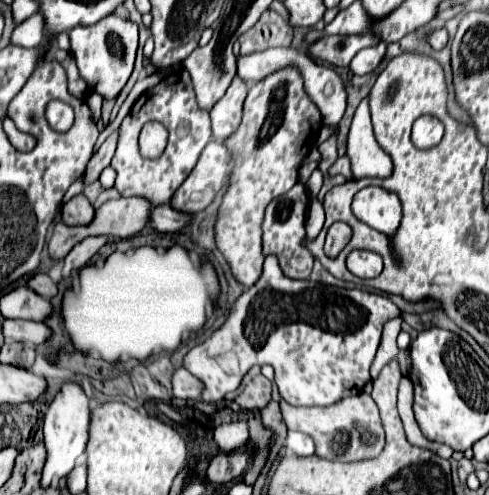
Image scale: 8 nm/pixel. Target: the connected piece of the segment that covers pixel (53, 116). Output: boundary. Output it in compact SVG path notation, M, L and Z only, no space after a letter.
M51 101L51 105L47 105L47 121L53 129L69 129L73 121L73 109L67 103Z

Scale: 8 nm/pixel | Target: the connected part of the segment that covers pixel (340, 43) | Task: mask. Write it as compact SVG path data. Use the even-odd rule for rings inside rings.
M323 35L317 39L307 55L311 59L321 59L331 63L333 67L347 67L351 59L365 47L379 43L375 37L341 37L341 35Z

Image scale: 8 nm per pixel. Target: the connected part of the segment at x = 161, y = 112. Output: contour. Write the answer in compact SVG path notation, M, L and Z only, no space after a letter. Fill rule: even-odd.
M179 67L179 69L171 71L169 75L165 75L153 89L147 89L133 103L129 115L123 119L119 145L117 145L115 157L111 161L111 167L117 171L115 189L121 193L121 197L145 197L151 205L169 203L175 189L193 171L203 147L209 141L211 141L209 113L197 105L191 77L189 77L187 69ZM149 121L157 121L157 123L165 125L169 131L167 149L163 151L163 155L159 159L143 159L139 153L137 137L141 133L141 127Z

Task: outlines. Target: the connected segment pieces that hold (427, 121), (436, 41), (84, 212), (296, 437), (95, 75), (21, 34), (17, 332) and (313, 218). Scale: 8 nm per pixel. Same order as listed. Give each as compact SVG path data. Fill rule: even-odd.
M425 115L425 117L419 117L415 121L413 135L411 135L415 147L419 147L419 149L433 147L441 141L441 137L443 137L443 125L439 119Z
M437 29L437 31L431 31L427 35L427 43L433 47L433 49L443 49L447 45L447 31L445 29Z
M83 193L75 195L73 199L69 199L67 203L61 205L61 219L67 225L87 225L87 223L91 223L93 213L95 213L95 209Z
M289 431L289 433L287 433L285 447L287 447L289 451L293 451L295 455L301 455L301 457L315 453L315 445L313 445L311 437L307 437L307 435L299 433L299 431Z
M111 13L101 21L97 21L95 25L75 27L69 33L69 39L71 39L71 51L81 71L81 77L87 81L89 89L107 99L117 97L133 71L137 39L139 39L137 23L123 19L117 13Z
M39 13L19 23L11 33L11 45L33 49L39 47L41 43L43 43L43 17L39 17Z
M3 321L3 337L5 341L19 341L25 345L41 345L51 337L51 329L45 323L35 323L35 321Z
M313 199L311 207L309 207L309 217L307 217L307 237L315 239L323 227L323 223L325 223L323 205L319 199Z

